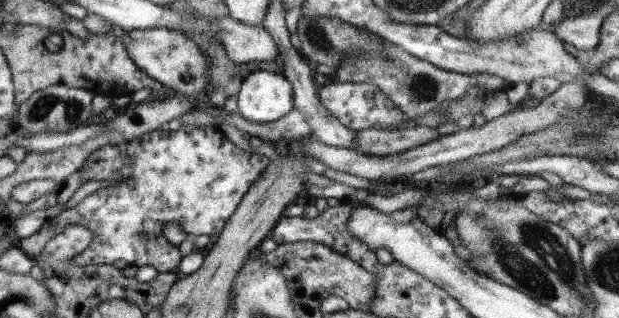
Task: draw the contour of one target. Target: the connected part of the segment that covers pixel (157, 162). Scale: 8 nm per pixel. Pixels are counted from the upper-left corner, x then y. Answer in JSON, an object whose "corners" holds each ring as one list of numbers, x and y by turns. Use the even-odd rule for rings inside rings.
{"corners":[[188,124,186,128,180,128,176,132,172,130,160,130,156,128,154,132,142,134,134,138,132,142,120,140,116,146,104,146,94,150,84,166,80,168,80,174,84,176,84,182,106,182,112,178,112,174,118,174,122,180,118,186,112,188,98,188,90,196,86,196,78,206,60,212,54,218,44,220,44,224,38,228,36,234,16,240,16,248,22,250,26,256,36,258,48,242,52,242,62,230,68,226,84,226,90,230,90,244,86,250,82,250,78,256,70,260,70,264,92,264,92,266,106,266,116,260,126,262,128,266,152,266,162,272,172,272,180,266,180,250,172,246,166,238,162,238,162,226,176,222,180,224,186,236,218,236,224,226,230,222,234,212,238,212,238,204,242,204,242,198,250,192,250,188,256,184,260,174,270,166,268,158,264,158,258,152,244,152,238,150,228,138,222,136,222,130,216,126,192,126]]}

